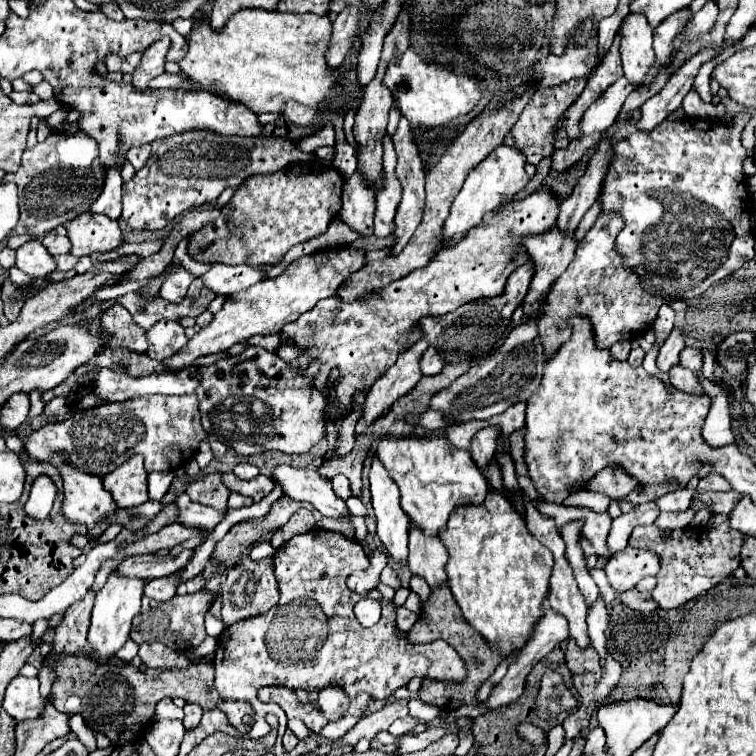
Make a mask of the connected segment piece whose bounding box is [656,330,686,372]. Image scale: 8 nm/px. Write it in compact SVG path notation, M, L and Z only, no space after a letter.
M672 330L672 334L662 344L660 354L658 354L658 362L656 362L662 372L668 372L670 366L680 364L680 352L684 348L684 342L686 342L684 334L680 330Z

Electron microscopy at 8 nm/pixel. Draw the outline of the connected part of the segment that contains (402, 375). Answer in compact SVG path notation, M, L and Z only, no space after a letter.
M426 338L418 340L408 352L400 354L398 362L376 380L372 390L368 392L366 406L362 410L362 418L356 424L356 434L362 434L392 402L396 402L402 394L408 394L418 380L422 378L420 358L426 352L428 342Z

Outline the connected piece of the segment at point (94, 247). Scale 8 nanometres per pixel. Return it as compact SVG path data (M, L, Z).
M84 212L78 214L72 222L64 224L72 244L70 254L90 256L94 252L110 252L122 244L122 232L116 220L108 216Z

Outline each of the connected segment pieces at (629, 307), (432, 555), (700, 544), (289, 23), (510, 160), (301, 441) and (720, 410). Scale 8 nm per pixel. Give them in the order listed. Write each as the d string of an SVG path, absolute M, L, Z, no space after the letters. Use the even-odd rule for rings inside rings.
M600 214L594 226L578 244L576 256L562 274L562 278L554 282L546 300L544 316L538 324L538 334L544 344L546 356L552 356L558 350L558 346L570 338L570 328L558 330L556 324L574 314L590 316L594 324L596 344L600 348L610 348L618 340L638 338L656 320L662 300L642 290L638 274L632 268L626 268L622 262L622 254L614 250L614 242L622 226L624 222L622 218L618 218L618 214Z
M488 490L484 502L478 506L458 506L458 510L450 514L440 538L426 538L418 526L410 526L408 564L412 570L414 558L412 574L422 576L430 586L448 580L464 618L490 646L498 648L504 656L520 650L534 632L542 602L548 596L548 580L554 564L550 550L526 530L524 518L506 494L498 490ZM442 542L448 546L450 558Z
M722 522L716 528L694 528L686 526L680 530L672 530L666 538L666 532L658 528L656 524L650 526L638 526L634 528L630 536L630 546L642 548L642 550L654 550L662 558L662 568L658 572L658 584L652 590L654 600L660 604L660 608L670 610L686 604L694 596L710 590L712 586L720 584L726 576L730 576L740 566L740 550L744 542L744 534L730 528L730 522Z
M242 8L228 18L222 30L212 30L208 22L192 26L188 54L178 66L182 74L202 84L202 88L220 92L256 114L282 114L294 124L308 126L322 116L320 104L324 110L330 98L342 96L336 80L340 72L330 70L324 62L330 36L332 22L328 16Z
M502 144L496 150L492 150L474 170L470 170L462 190L458 192L458 196L456 196L456 200L452 204L450 218L444 224L444 244L454 234L464 234L470 228L480 226L484 214L498 212L500 206L506 206L514 198L514 194L520 192L530 180L524 166L526 166L526 156L518 148Z
M248 346L238 356L220 358L214 364L198 366L202 374L202 382L196 390L200 400L202 428L208 436L224 442L228 448L236 450L242 456L254 456L268 450L278 450L284 454L304 454L314 444L324 438L326 432L326 396L312 386L312 376L318 372L318 362L314 362L308 370L308 376L300 376L292 370L278 354L272 354L260 346Z
M696 372L702 380L704 390L712 398L712 406L702 426L702 438L710 448L722 448L734 444L734 434L730 430L730 412L728 412L728 396L708 380L704 380L702 372Z

